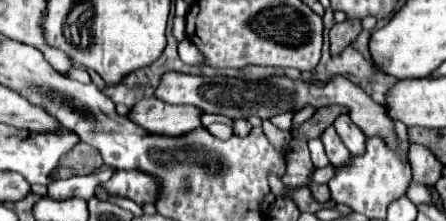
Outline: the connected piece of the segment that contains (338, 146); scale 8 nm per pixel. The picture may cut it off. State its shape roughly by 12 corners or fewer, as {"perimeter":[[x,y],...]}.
{"perimeter":[[333,126],[321,134],[329,162],[349,164],[351,154]]}

